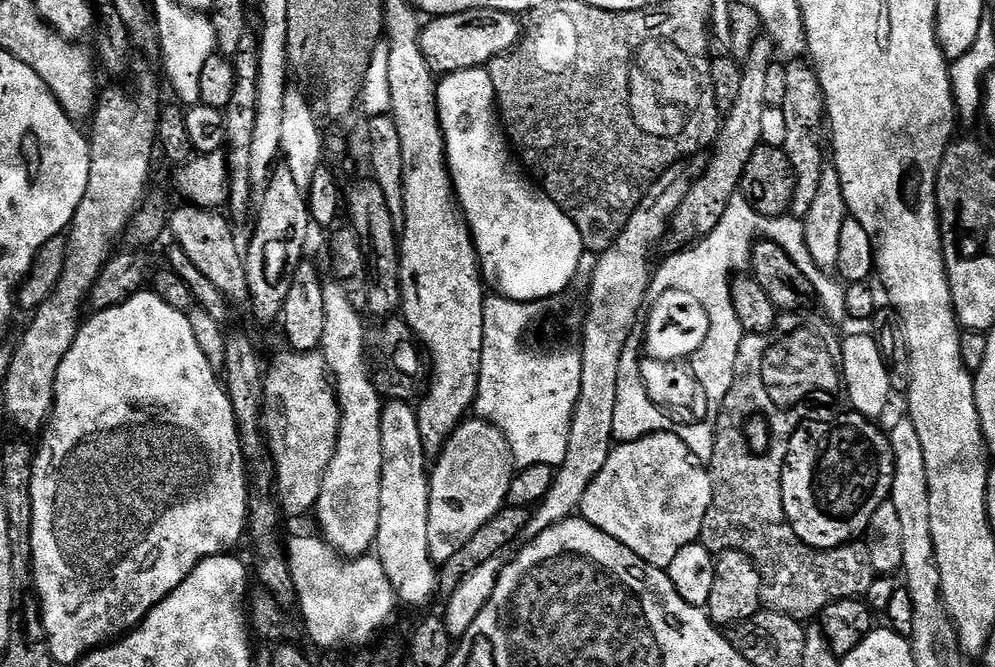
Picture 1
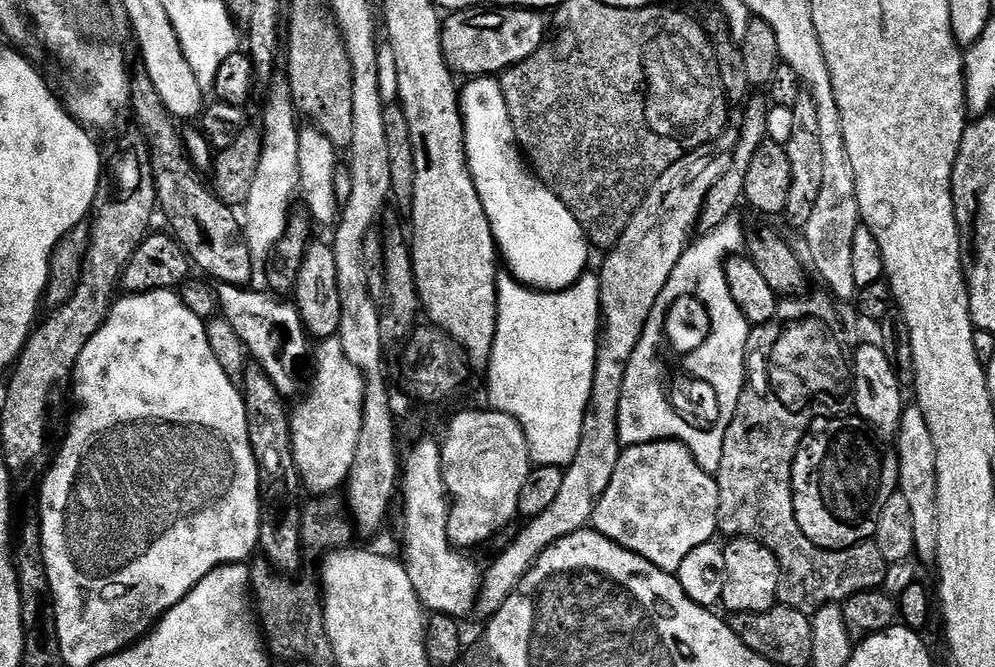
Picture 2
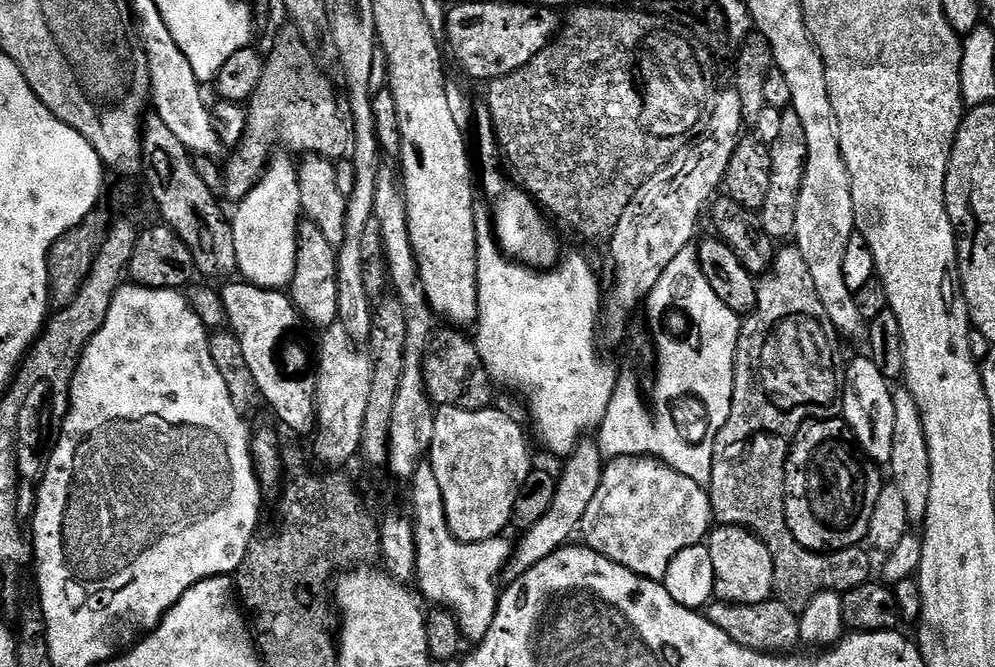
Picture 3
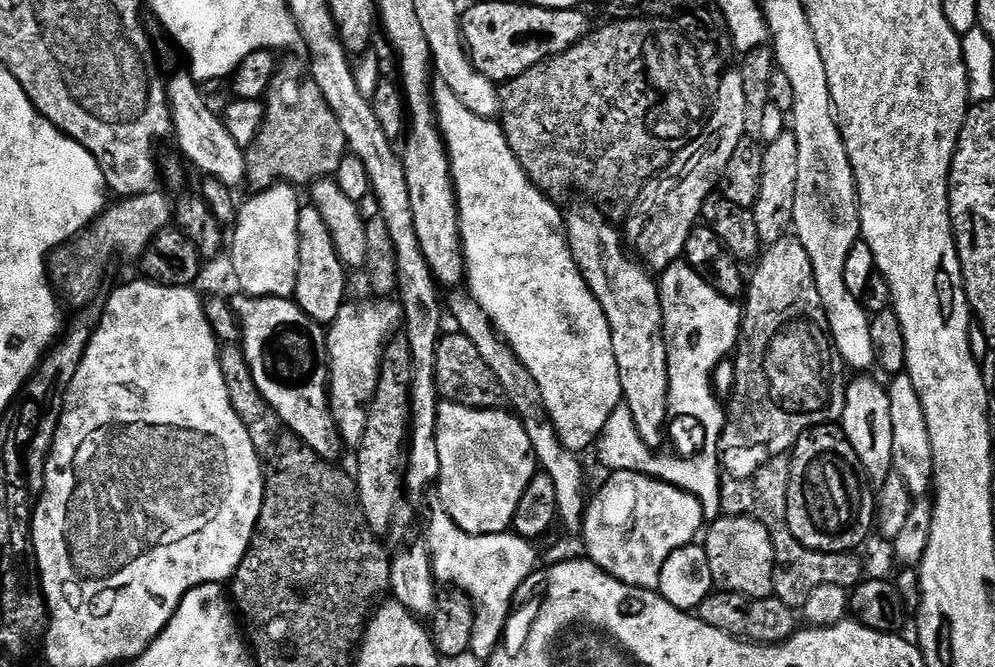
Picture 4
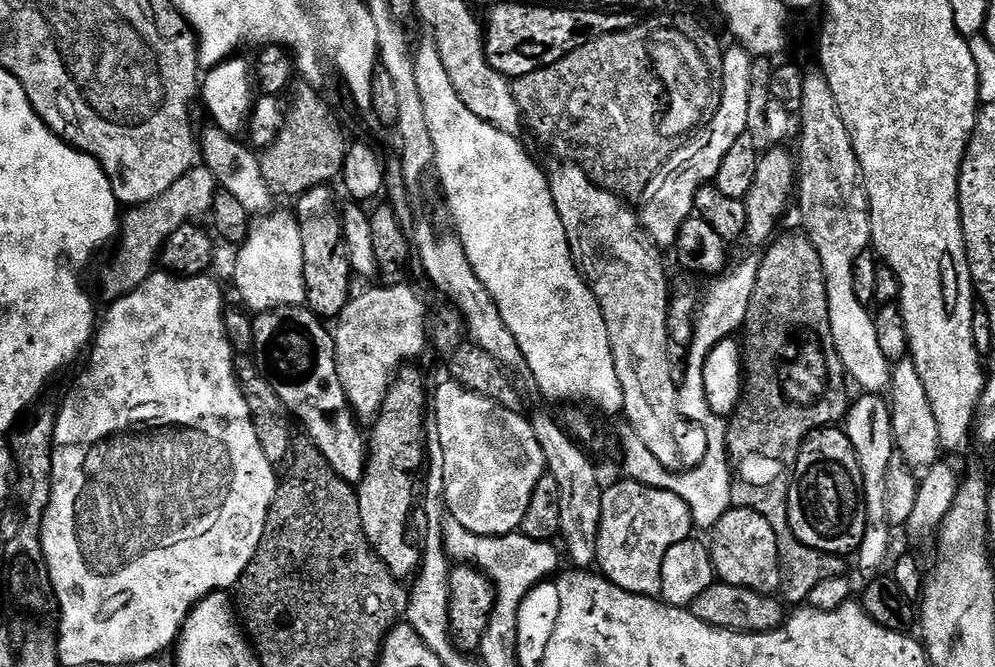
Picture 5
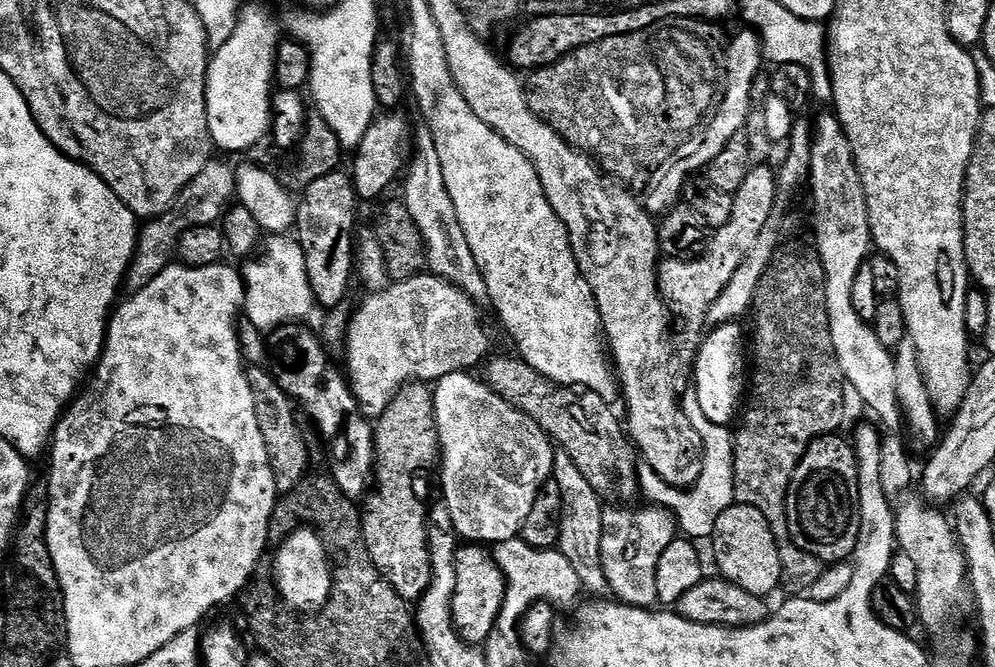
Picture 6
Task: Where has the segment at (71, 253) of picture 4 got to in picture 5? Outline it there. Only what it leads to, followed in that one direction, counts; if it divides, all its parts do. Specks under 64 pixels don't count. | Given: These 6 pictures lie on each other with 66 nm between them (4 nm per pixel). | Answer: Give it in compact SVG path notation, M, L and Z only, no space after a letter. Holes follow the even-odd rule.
M200 164L188 171L165 194L148 203L131 207L121 219L120 250L102 282L104 302L109 304L125 297L155 275L170 236L184 224L209 215L217 193L215 176L205 165Z

